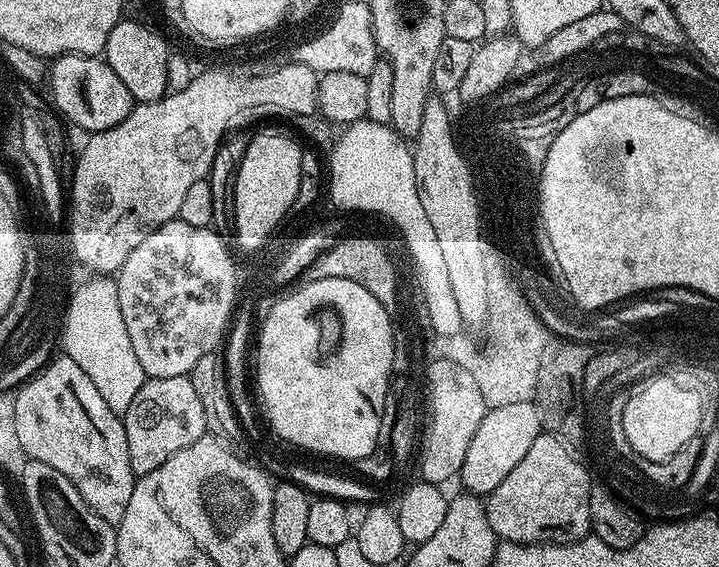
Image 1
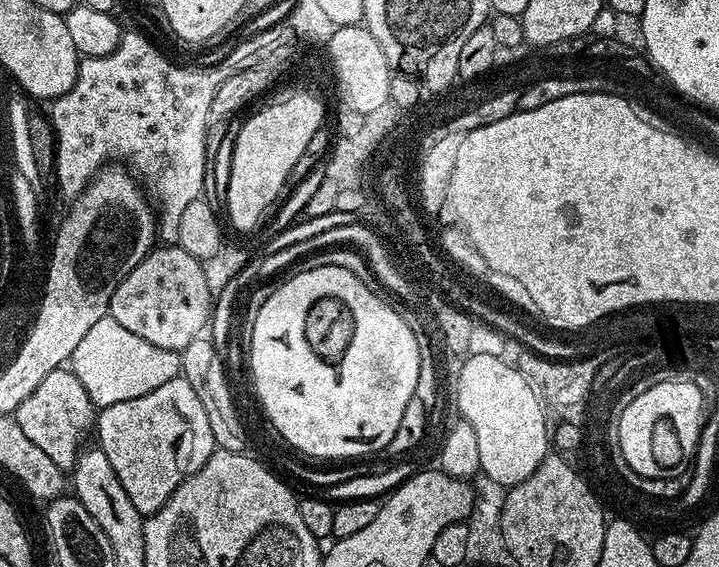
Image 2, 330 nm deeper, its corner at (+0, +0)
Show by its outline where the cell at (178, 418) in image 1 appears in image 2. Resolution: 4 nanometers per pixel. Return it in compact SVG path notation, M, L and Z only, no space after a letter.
M183 375L170 378L158 390L150 390L150 394L142 394L142 398L130 398L130 402L114 402L114 406L99 409L94 420L94 432L100 435L98 446L110 458L110 466L114 466L114 474L118 474L118 482L122 482L122 490L134 502L134 510L147 518L153 516L167 502L170 494L178 490L178 486L186 478L190 478L217 451L216 439L210 430L210 422L206 419L206 409L194 394L194 386L184 379Z

